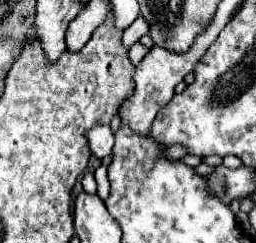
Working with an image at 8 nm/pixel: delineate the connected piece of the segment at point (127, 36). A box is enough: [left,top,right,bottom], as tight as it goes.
[122,17,148,47]

